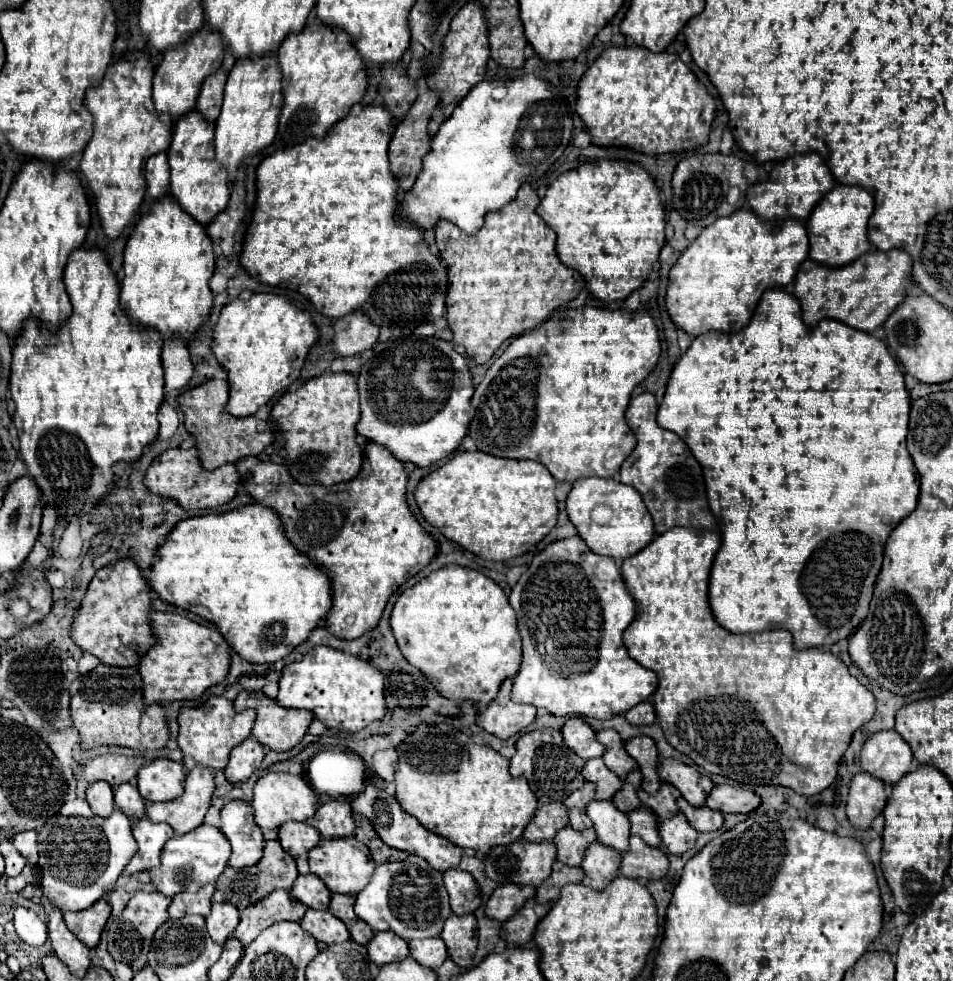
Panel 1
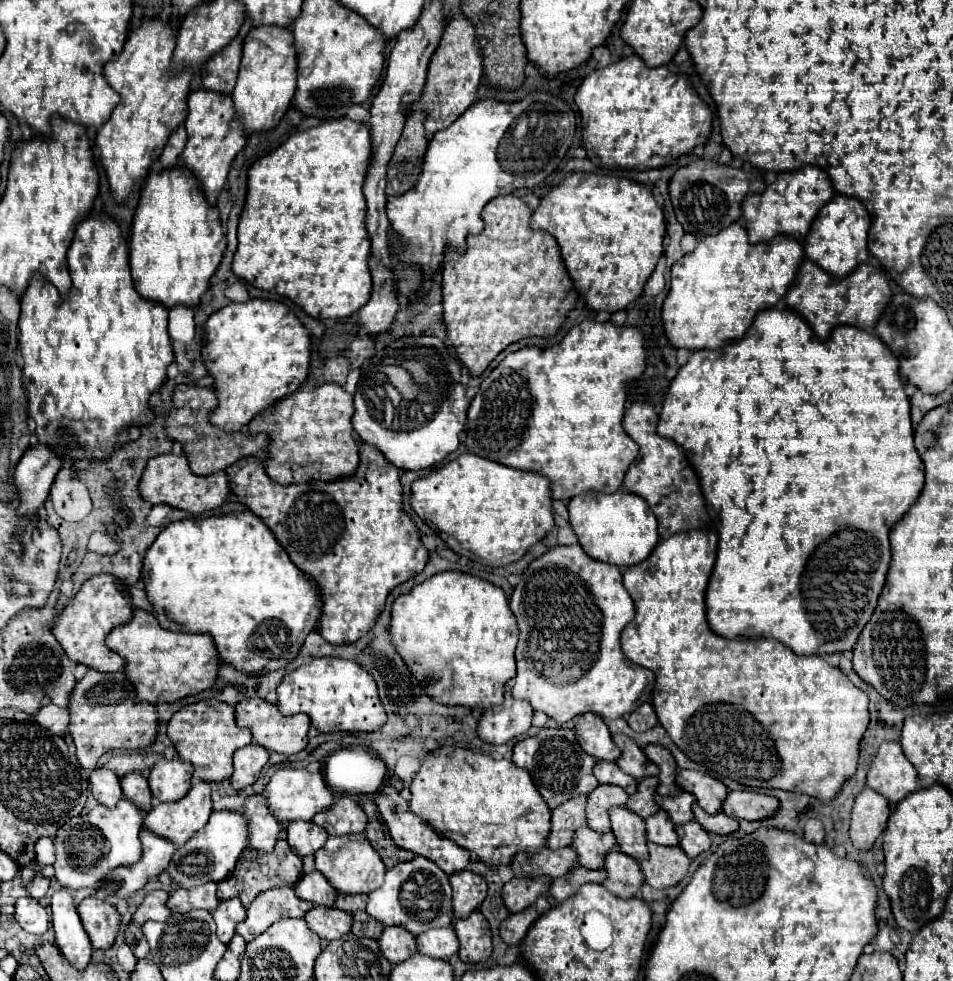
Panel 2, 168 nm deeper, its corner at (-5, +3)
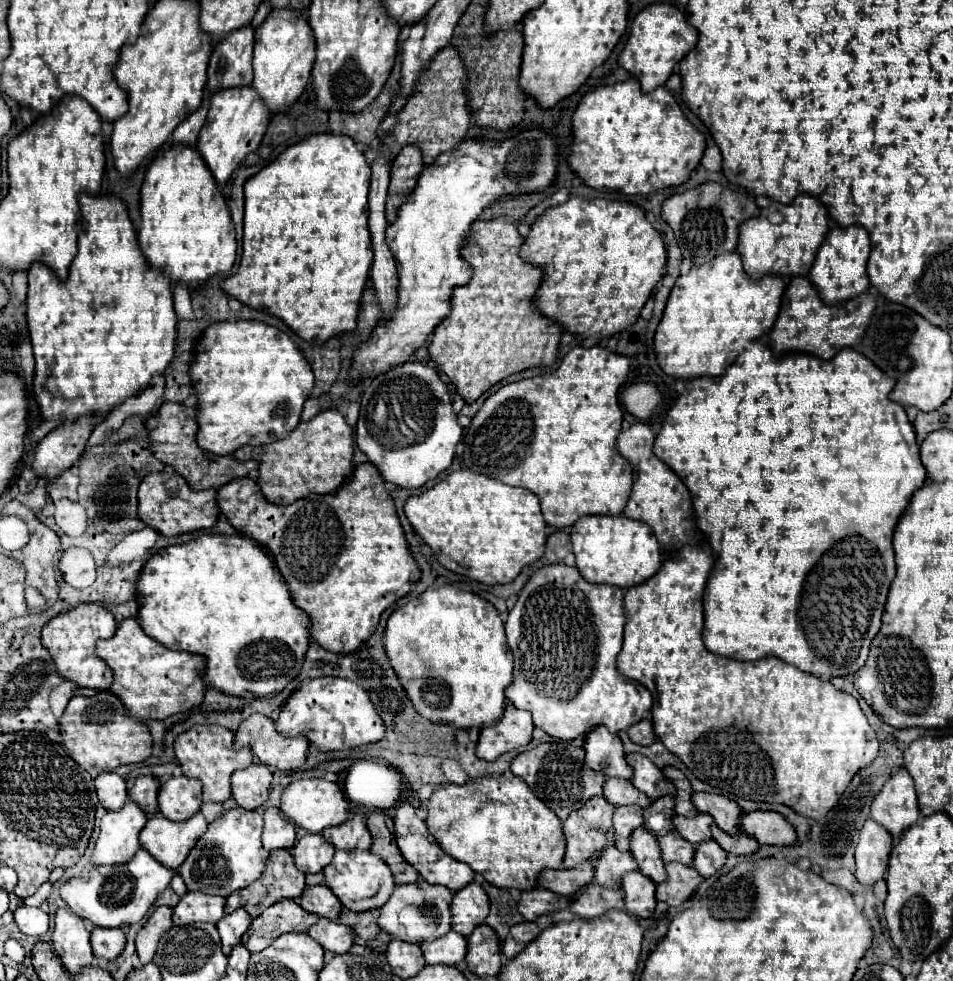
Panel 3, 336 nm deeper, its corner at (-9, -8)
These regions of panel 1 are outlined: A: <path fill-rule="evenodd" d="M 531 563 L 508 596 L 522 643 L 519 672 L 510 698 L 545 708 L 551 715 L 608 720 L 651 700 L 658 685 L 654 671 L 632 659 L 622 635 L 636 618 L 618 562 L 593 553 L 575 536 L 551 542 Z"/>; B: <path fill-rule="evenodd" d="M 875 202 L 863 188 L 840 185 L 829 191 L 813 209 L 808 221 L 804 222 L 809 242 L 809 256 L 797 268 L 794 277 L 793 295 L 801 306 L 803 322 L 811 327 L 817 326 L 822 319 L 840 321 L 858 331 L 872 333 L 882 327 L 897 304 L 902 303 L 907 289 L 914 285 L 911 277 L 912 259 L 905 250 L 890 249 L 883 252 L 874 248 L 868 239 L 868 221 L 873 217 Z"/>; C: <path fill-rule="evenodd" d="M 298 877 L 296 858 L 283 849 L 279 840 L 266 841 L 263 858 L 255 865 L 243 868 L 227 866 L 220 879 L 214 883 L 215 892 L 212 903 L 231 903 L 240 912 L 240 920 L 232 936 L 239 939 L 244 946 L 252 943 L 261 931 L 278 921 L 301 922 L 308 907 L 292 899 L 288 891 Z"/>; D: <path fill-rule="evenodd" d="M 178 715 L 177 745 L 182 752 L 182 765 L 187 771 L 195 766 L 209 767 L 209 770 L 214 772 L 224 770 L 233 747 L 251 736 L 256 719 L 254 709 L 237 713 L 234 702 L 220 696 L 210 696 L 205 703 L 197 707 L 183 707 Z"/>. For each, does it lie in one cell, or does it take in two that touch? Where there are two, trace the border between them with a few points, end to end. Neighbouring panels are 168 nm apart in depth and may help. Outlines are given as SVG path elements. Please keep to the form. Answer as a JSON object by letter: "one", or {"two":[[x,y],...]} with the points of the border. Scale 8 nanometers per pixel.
{"A":"one","B":{"two":[[872,247],[860,257],[842,266],[824,266],[815,262],[810,257],[808,258]]},"C":{"two":[[287,891],[275,889],[263,898],[252,902],[240,912]]},"D":"one"}

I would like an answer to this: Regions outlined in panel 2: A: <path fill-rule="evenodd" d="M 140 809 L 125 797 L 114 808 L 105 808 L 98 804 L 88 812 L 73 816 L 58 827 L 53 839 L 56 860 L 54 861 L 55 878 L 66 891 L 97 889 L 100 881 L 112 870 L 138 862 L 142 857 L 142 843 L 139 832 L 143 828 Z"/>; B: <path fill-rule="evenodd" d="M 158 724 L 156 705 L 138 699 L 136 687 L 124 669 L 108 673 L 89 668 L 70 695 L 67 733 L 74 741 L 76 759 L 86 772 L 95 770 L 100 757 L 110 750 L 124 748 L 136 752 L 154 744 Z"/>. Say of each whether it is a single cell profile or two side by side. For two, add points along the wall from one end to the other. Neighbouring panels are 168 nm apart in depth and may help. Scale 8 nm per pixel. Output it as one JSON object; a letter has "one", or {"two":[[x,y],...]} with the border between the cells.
{"A":"one","B":"one"}

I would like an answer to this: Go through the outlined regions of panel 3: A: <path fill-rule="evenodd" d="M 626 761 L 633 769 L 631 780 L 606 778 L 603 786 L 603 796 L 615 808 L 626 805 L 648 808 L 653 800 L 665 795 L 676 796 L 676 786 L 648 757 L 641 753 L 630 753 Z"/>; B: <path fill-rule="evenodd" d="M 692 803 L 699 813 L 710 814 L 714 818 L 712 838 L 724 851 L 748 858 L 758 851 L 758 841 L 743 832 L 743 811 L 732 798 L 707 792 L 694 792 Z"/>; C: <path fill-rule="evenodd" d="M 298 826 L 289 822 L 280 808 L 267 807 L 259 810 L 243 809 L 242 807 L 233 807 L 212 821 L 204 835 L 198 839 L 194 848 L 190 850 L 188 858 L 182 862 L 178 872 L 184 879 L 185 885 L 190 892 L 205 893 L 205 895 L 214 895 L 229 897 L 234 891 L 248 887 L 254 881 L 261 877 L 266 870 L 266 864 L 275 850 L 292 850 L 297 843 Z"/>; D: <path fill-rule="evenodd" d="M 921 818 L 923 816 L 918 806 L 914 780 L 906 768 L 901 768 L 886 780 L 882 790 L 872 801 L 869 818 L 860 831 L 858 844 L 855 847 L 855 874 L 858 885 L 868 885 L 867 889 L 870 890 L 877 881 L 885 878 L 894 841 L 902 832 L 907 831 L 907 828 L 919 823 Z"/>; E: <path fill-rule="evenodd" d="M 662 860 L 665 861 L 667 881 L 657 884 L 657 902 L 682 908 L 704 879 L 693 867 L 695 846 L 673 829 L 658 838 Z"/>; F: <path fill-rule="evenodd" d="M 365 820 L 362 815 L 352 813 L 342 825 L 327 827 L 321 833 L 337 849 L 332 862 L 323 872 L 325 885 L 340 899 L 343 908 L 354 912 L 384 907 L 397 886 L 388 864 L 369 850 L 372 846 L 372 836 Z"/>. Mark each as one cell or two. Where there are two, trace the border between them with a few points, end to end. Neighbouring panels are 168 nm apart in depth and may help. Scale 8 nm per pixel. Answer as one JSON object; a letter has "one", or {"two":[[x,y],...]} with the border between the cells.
{"A":{"two":[[631,780],[639,790],[652,800]]},"B":{"two":[[714,824],[733,835],[742,832]]},"C":{"two":[[262,809],[261,843],[271,853]]},"D":{"two":[[868,818],[878,822],[894,840]]},"E":{"two":[[665,863],[676,861],[692,866]]},"F":{"two":[[337,850],[351,848],[368,850]]}}

